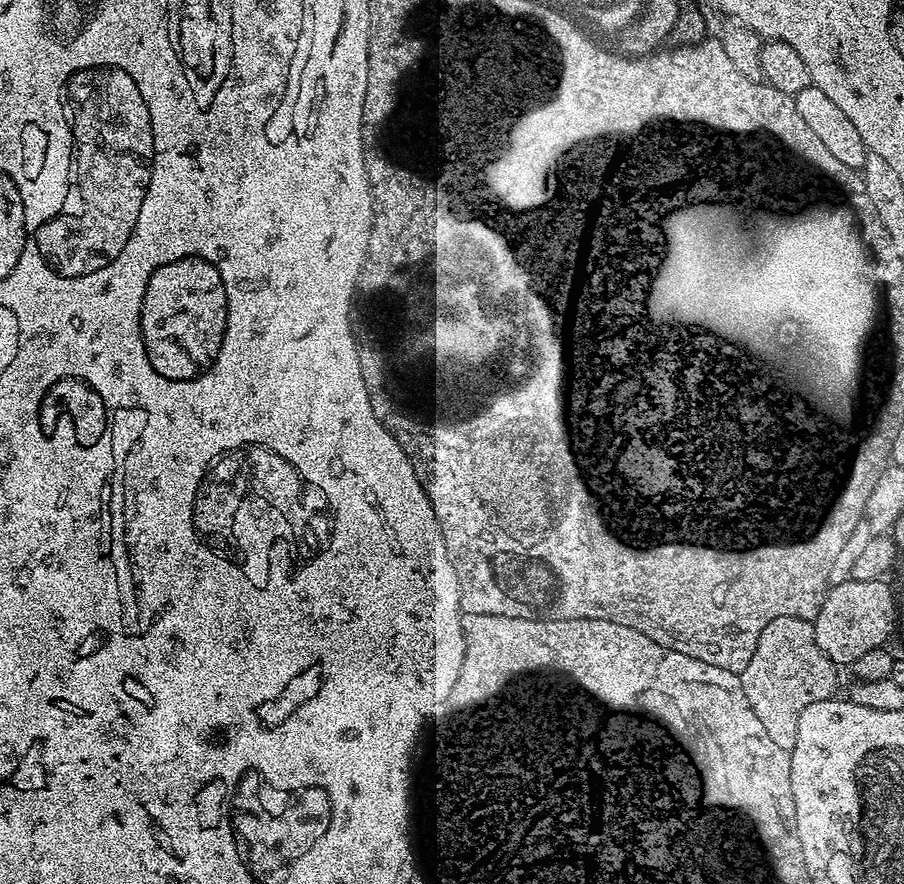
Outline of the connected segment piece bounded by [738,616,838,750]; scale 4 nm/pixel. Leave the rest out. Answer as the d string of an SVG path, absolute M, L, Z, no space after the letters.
M783 616L774 618L774 622L764 627L758 646L754 646L754 658L750 658L746 670L738 675L746 702L750 702L750 710L754 710L766 734L780 748L790 750L796 741L802 710L806 710L806 706L814 706L814 702L830 700L837 695L836 672L837 665L818 650L812 621Z

